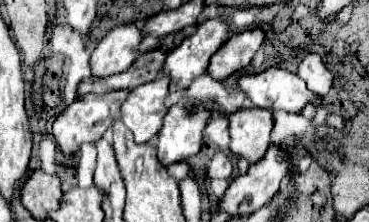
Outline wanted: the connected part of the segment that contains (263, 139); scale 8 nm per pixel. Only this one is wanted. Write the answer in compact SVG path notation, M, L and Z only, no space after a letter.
M240 109L228 117L230 151L236 157L256 163L270 147L272 115L266 109Z

